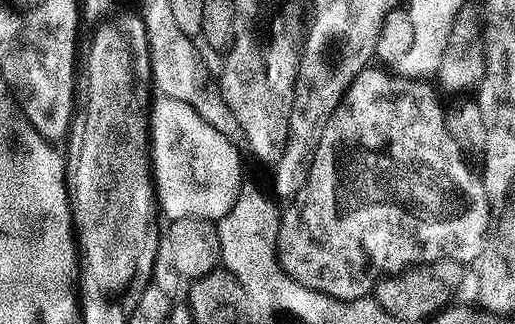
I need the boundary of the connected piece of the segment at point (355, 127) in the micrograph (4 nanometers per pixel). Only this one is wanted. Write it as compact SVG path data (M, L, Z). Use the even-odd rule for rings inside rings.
M367 68L361 71L349 83L345 93L340 96L340 102L334 108L329 119L326 120L325 127L322 128L321 138L312 152L308 179L304 189L298 195L298 201L295 203L295 205L297 204L296 210L290 211L288 215L284 214L279 219L276 260L281 269L298 285L314 290L318 294L325 294L328 298L335 298L338 302L355 302L367 299L373 293L374 283L381 276L398 274L429 262L443 262L459 258L479 259L485 247L486 235L494 222L494 212L492 214L494 206L489 199L489 192L479 177L474 176L472 178L471 168L464 163L464 158L466 159L465 151L461 150L458 143L450 136L444 119L446 112L444 108L440 108L440 102L436 99L437 91L434 89L433 83L431 81L428 83L428 80L421 80L416 76L389 72L384 68L376 69L380 70ZM412 142L424 142L424 154L422 151L416 150L416 146Z

